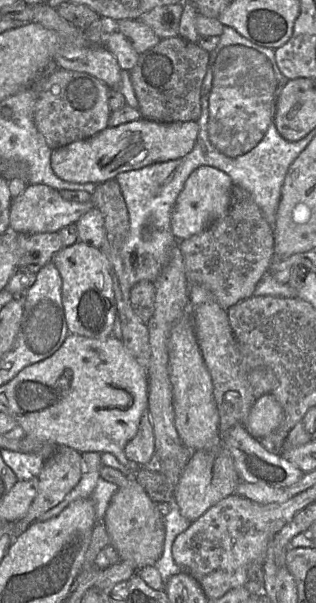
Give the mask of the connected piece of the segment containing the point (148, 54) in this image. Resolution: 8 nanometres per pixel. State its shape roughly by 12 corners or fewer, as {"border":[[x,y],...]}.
{"border":[[179,36],[129,72],[141,119],[197,122],[209,53]]}

